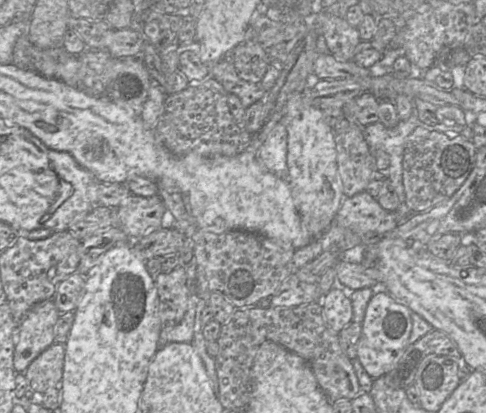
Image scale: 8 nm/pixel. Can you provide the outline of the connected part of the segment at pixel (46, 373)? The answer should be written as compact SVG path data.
M59 343L41 352L23 373L29 390L43 394L49 389L58 388L63 375L64 357L65 346Z

